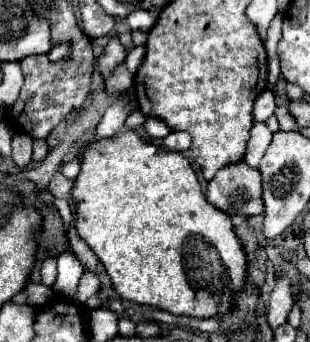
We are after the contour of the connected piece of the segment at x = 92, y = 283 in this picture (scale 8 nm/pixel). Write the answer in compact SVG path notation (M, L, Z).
M86 269L84 275L82 275L82 279L80 279L78 291L76 291L76 303L84 305L92 295L98 293L98 289L100 289L100 281L98 281L98 277L96 277L90 269Z

